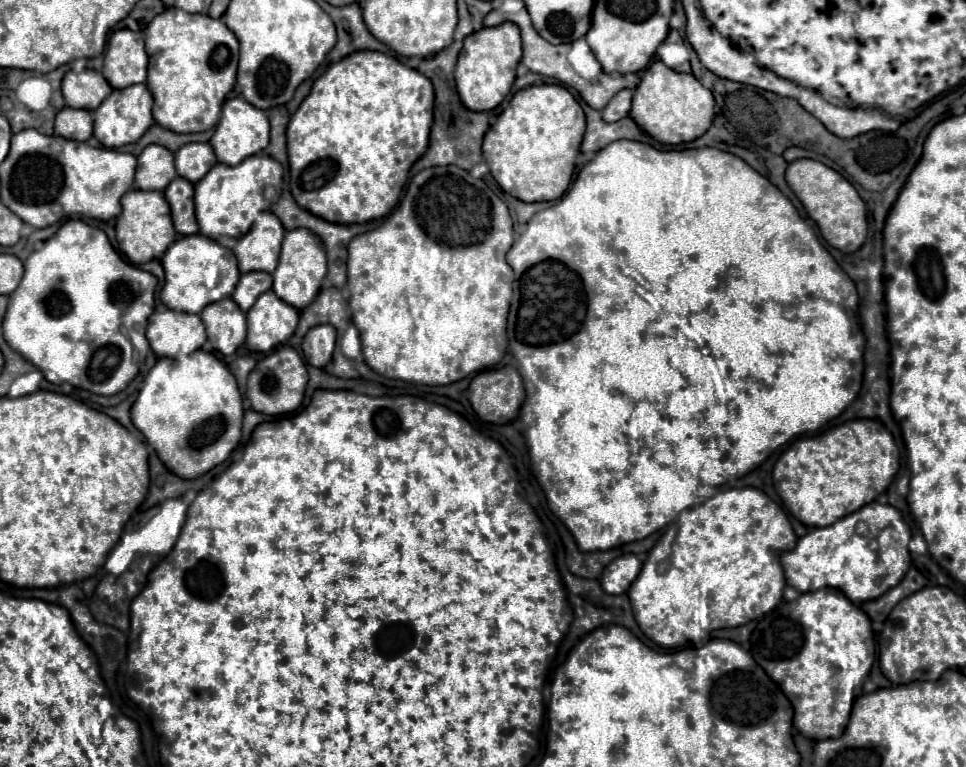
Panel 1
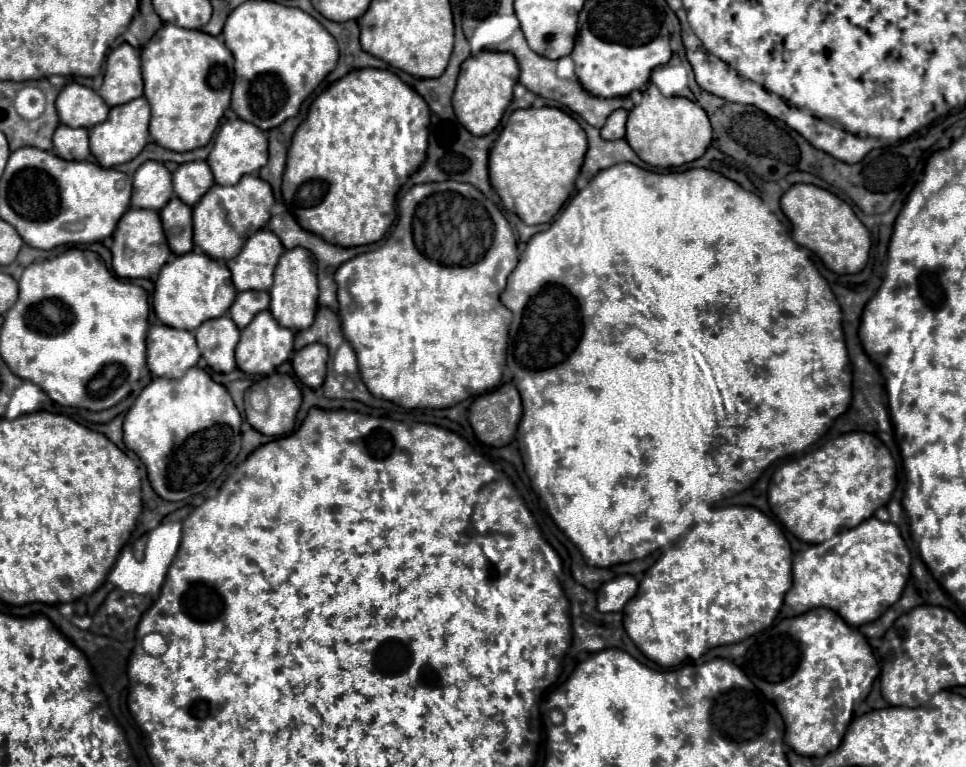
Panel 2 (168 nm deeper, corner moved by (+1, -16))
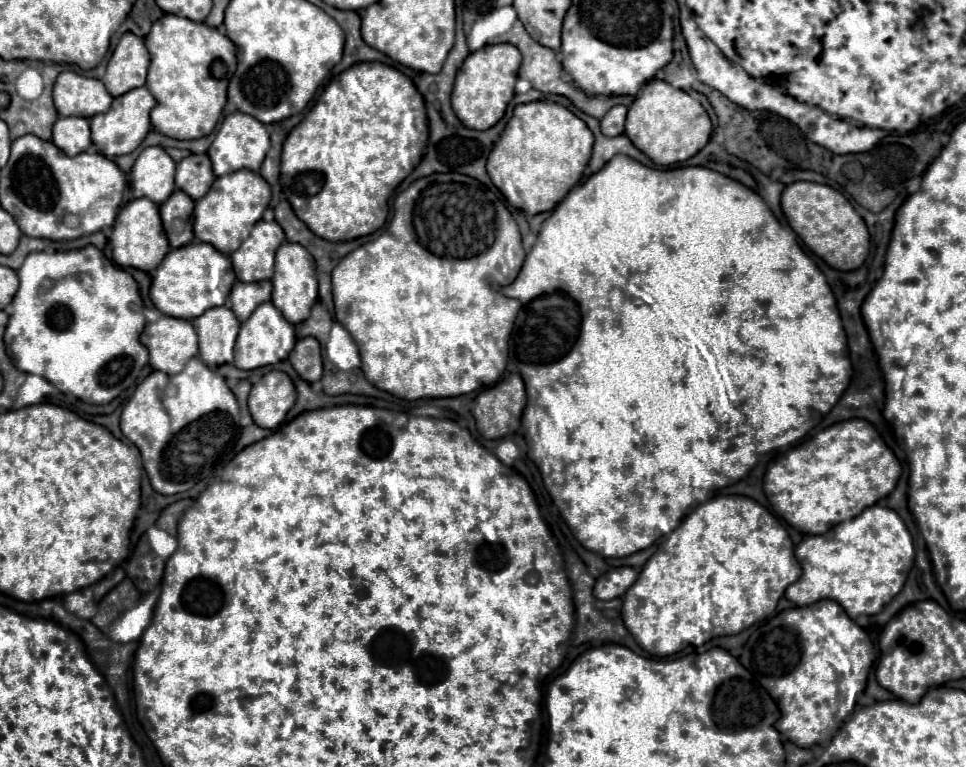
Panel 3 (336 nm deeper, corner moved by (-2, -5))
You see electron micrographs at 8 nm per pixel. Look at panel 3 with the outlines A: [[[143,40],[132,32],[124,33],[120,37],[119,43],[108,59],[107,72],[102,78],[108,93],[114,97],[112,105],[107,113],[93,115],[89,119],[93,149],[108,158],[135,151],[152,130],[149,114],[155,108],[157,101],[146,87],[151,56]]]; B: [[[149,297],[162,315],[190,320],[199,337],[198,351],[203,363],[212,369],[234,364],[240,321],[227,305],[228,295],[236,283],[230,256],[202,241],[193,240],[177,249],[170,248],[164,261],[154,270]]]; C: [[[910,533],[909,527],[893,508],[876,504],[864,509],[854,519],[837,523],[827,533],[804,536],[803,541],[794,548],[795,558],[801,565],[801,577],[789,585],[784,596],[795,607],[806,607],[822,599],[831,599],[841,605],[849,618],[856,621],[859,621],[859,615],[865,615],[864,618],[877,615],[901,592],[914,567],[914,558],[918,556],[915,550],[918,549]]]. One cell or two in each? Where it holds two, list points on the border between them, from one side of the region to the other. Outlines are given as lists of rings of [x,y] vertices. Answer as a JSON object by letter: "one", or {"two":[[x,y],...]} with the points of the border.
{"A":{"two":[[145,86],[137,86],[114,97]]},"B":{"two":[[226,304],[223,303],[219,306],[207,308],[190,320]]},"C":"one"}

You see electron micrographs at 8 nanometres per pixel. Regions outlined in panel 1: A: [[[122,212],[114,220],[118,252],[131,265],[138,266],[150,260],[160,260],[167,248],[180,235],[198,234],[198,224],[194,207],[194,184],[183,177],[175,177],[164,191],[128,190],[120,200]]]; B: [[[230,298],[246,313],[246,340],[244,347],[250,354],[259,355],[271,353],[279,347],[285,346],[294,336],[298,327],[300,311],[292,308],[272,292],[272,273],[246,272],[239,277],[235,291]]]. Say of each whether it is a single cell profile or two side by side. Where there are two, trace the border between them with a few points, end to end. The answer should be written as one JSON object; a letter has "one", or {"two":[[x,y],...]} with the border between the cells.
{"A":{"two":[[163,191],[164,199],[169,207],[171,222],[174,230],[179,235]]},"B":{"two":[[271,290],[265,291],[246,312]]}}

